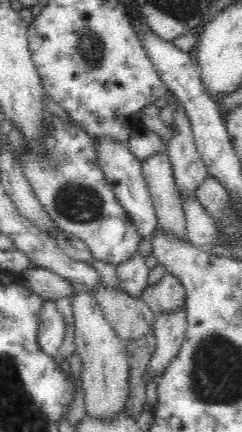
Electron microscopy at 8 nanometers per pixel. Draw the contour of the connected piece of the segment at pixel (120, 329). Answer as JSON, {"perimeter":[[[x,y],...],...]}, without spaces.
{"perimeter":[[[103,284],[95,287],[91,293],[97,298],[117,338],[127,343],[152,333],[155,315],[140,299],[108,289]]]}

